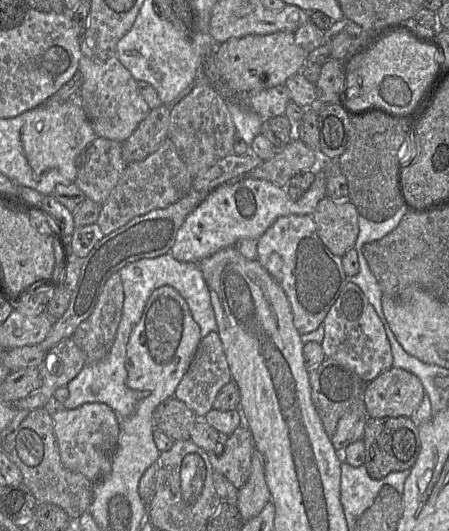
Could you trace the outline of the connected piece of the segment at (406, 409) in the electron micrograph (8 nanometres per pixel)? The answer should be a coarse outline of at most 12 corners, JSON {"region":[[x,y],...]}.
{"region":[[391,367],[366,384],[368,418],[408,417],[420,380]]}

